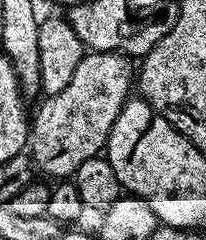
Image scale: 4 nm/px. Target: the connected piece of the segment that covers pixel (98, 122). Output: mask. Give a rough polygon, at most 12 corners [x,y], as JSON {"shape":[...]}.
{"shape":[[92,51],[30,123],[52,181],[105,150],[134,67]]}

